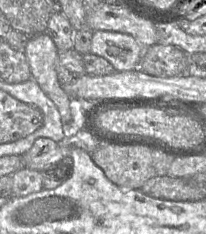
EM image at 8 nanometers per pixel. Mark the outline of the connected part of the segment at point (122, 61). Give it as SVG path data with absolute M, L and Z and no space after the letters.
M97 30L93 32L90 52L108 60L116 71L138 68L144 47L130 34Z

